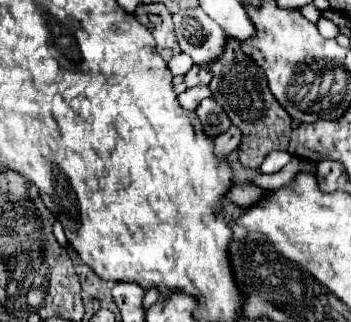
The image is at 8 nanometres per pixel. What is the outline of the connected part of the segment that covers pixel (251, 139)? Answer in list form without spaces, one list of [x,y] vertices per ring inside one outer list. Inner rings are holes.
[[[228,39],[220,61],[212,61],[212,65],[206,65],[204,69],[212,75],[212,81],[208,85],[212,89],[212,99],[226,111],[232,125],[242,131],[238,157],[244,167],[258,169],[270,151],[288,149],[292,119],[270,93],[262,69],[240,49],[240,41]]]

